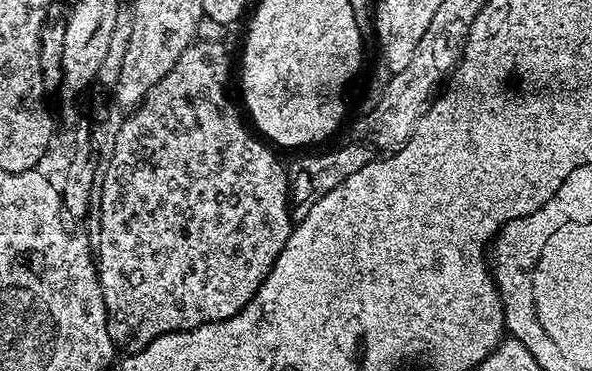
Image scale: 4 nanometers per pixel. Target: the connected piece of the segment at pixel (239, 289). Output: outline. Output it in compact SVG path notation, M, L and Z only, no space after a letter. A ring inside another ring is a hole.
M196 40L192 42L189 48L185 48L185 52L181 52L181 60L177 60L177 64L169 68L164 78L143 97L142 104L130 111L120 125L119 135L116 138L116 151L113 152L112 163L105 176L101 192L97 269L107 309L109 336L114 340L116 347L127 354L136 354L162 334L172 334L178 330L192 330L206 322L220 322L241 312L241 308L245 308L245 304L253 300L265 276L269 276L277 256L281 256L281 248L285 248L285 240L289 240L293 229L293 210L289 205L287 172L284 163L279 163L278 156L274 154L276 151L266 141L260 140L252 133L240 107L238 105L235 107L227 99L227 90L223 85L226 84L227 73L231 70L231 58L227 55L224 46L222 41Z

